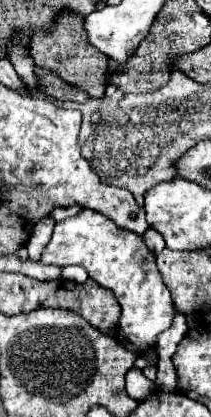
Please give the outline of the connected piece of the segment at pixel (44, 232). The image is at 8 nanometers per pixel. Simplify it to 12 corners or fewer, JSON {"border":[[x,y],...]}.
{"border":[[53,217],[39,221],[27,241],[29,257],[39,257],[55,227]]}

